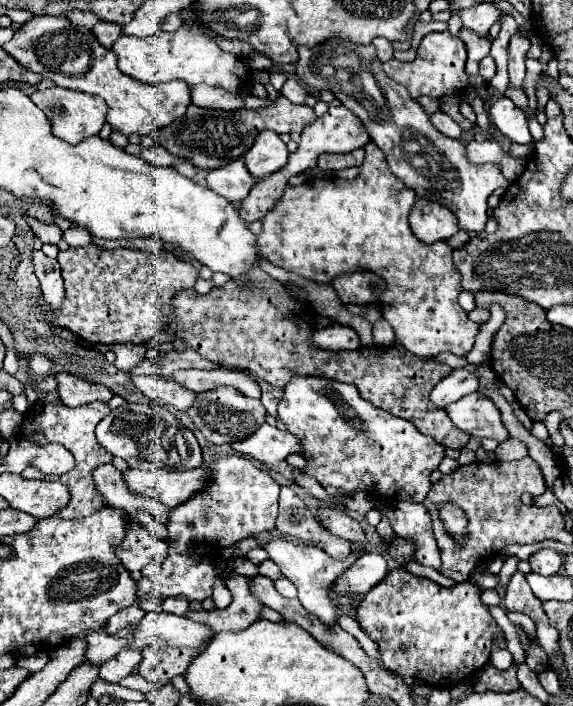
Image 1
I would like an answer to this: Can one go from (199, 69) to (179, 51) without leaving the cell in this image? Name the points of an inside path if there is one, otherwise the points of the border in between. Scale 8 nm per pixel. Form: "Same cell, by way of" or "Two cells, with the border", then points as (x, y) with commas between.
Same cell, by way of (191, 64)

